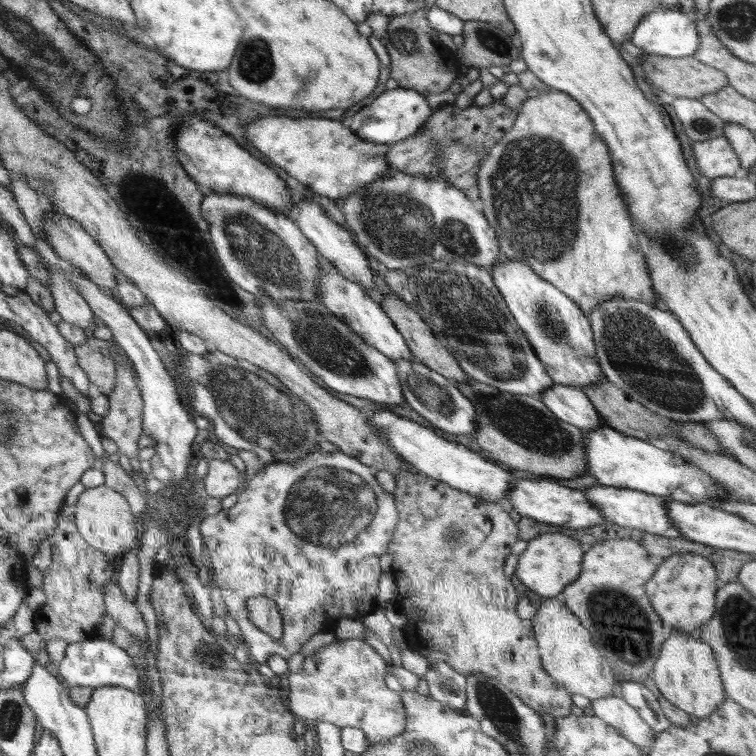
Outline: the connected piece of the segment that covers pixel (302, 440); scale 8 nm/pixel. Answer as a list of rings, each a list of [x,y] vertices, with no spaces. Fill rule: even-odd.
[[[209,349],[204,356],[184,351],[188,355],[178,360],[180,376],[190,386],[189,393],[194,398],[192,402],[186,401],[187,408],[193,416],[204,416],[211,421],[208,434],[215,440],[222,441],[228,447],[232,446],[238,450],[255,452],[262,463],[260,468],[278,464],[278,462],[296,462],[296,459],[318,450],[316,438],[319,432],[308,405],[297,396],[283,390],[283,384],[267,370],[264,371],[247,360],[238,360],[218,350],[214,352]]]

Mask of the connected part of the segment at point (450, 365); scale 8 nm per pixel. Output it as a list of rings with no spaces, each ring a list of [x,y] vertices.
[[[396,296],[384,297],[381,307],[388,315],[388,318],[394,322],[396,330],[404,337],[405,344],[411,350],[414,361],[429,366],[432,370],[435,370],[438,374],[441,374],[450,381],[467,381],[467,374],[461,369],[454,355],[450,354],[450,351],[446,350],[446,347],[441,342],[438,342],[438,339],[432,334],[428,324],[421,319],[421,316],[412,307],[407,305],[401,298],[396,298]]]

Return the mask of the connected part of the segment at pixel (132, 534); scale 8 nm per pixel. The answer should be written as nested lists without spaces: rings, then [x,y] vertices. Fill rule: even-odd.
[[[102,485],[85,489],[75,505],[77,530],[89,546],[120,559],[137,545],[138,530],[126,498],[112,487]]]

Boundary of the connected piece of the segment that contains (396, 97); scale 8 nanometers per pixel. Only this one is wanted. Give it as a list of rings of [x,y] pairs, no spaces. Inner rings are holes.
[[[398,86],[395,89],[384,91],[376,97],[372,104],[362,108],[352,118],[349,130],[357,134],[362,140],[392,145],[416,134],[418,127],[428,120],[431,113],[432,108],[428,106],[423,94],[414,89],[405,89]]]

